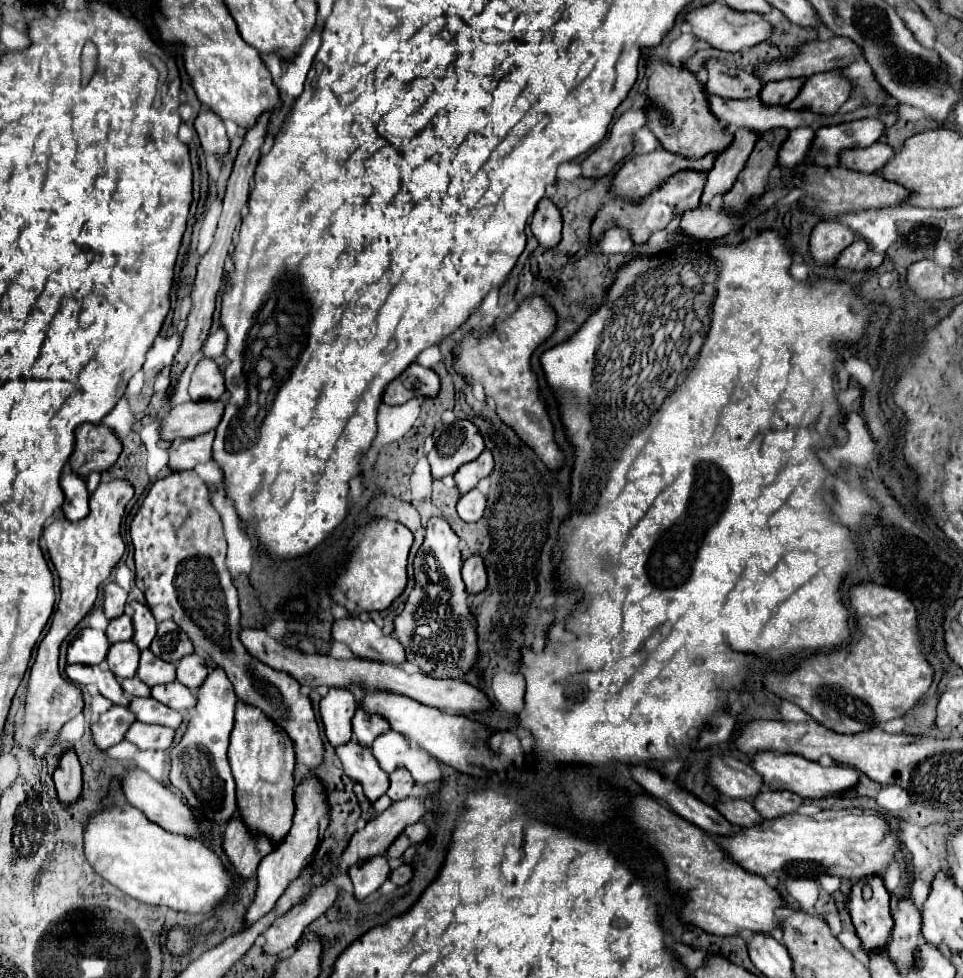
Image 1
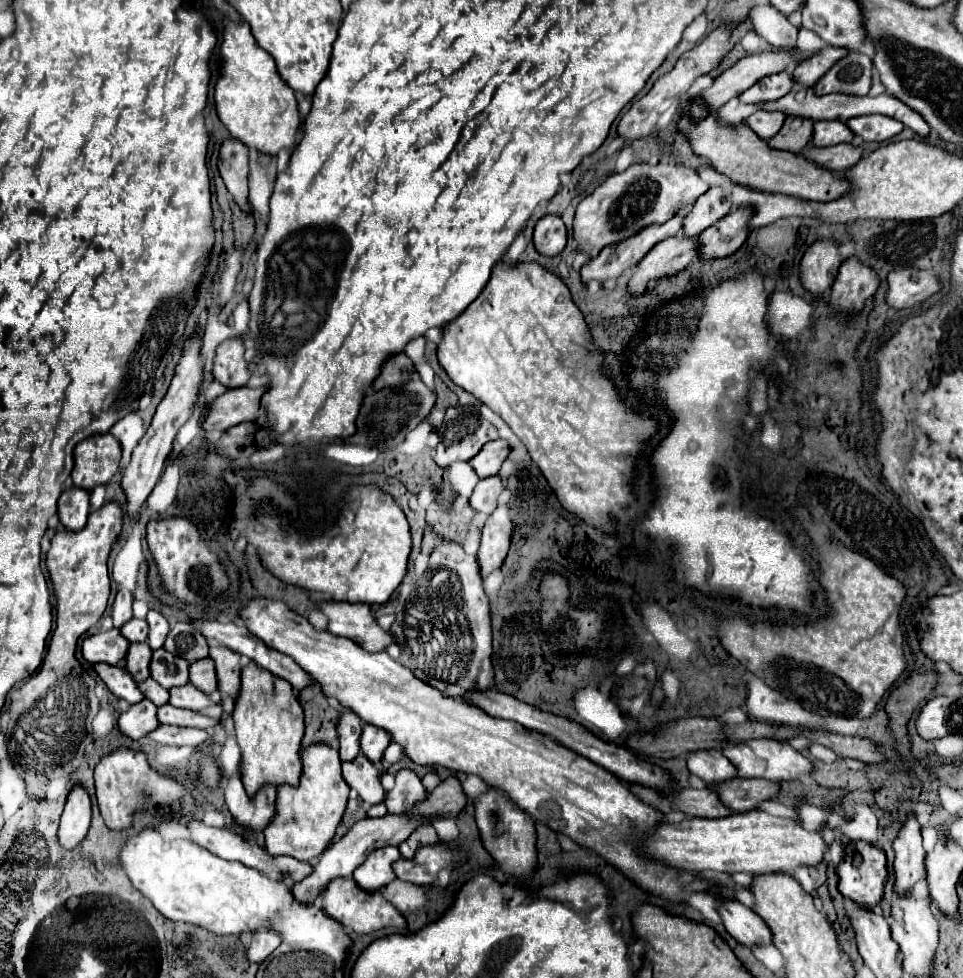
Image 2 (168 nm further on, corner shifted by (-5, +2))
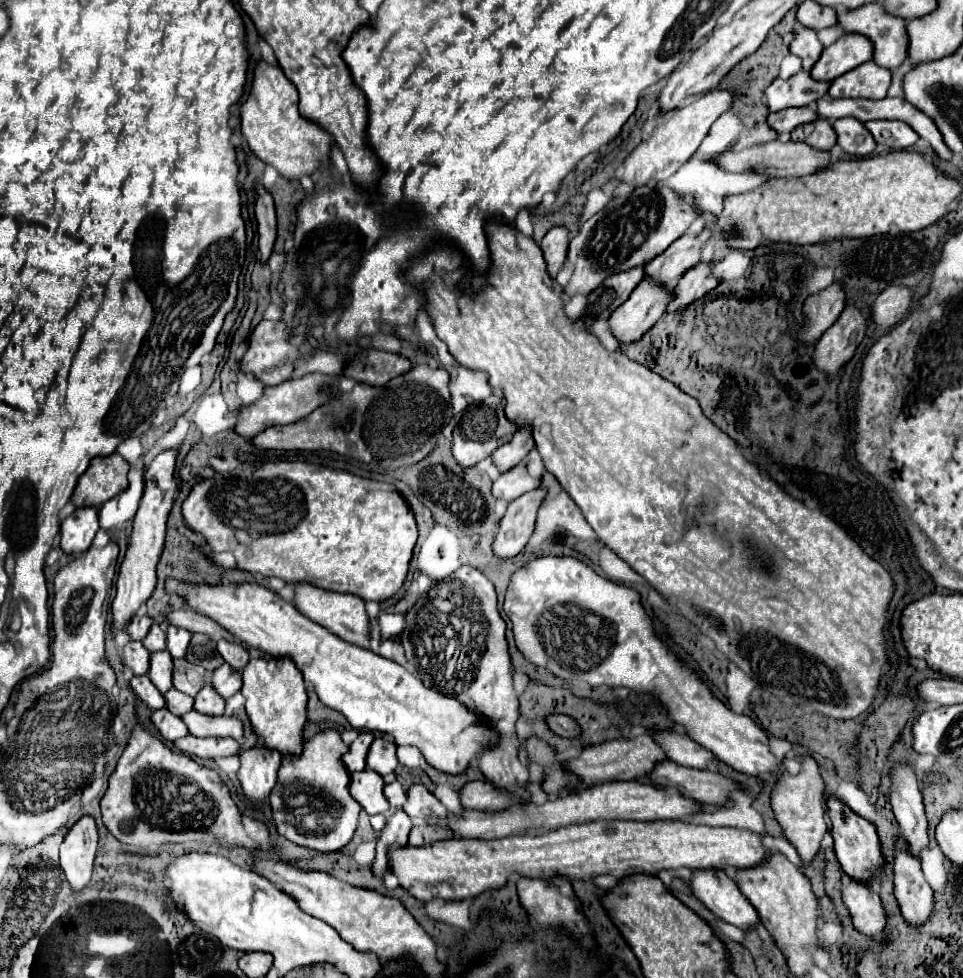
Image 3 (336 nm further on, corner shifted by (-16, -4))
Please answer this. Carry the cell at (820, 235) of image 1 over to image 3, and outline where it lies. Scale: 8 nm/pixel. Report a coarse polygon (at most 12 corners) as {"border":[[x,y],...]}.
{"border":[[840,283],[804,301],[800,341],[816,343],[846,305]]}

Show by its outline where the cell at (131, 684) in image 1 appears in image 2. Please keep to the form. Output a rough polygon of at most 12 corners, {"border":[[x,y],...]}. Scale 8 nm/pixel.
{"border":[[151,677],[139,683],[157,707],[169,703],[169,691]]}

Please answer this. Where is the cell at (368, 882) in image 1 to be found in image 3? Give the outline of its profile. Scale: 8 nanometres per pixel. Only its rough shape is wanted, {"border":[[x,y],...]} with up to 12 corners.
{"border":[[396,811],[380,831],[372,875],[392,873],[390,851],[408,845],[412,821]]}

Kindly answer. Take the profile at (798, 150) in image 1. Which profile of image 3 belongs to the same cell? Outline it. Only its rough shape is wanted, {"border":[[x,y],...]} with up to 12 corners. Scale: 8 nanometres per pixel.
{"border":[[852,117],[832,123],[838,145],[856,157],[874,151],[876,141]]}

